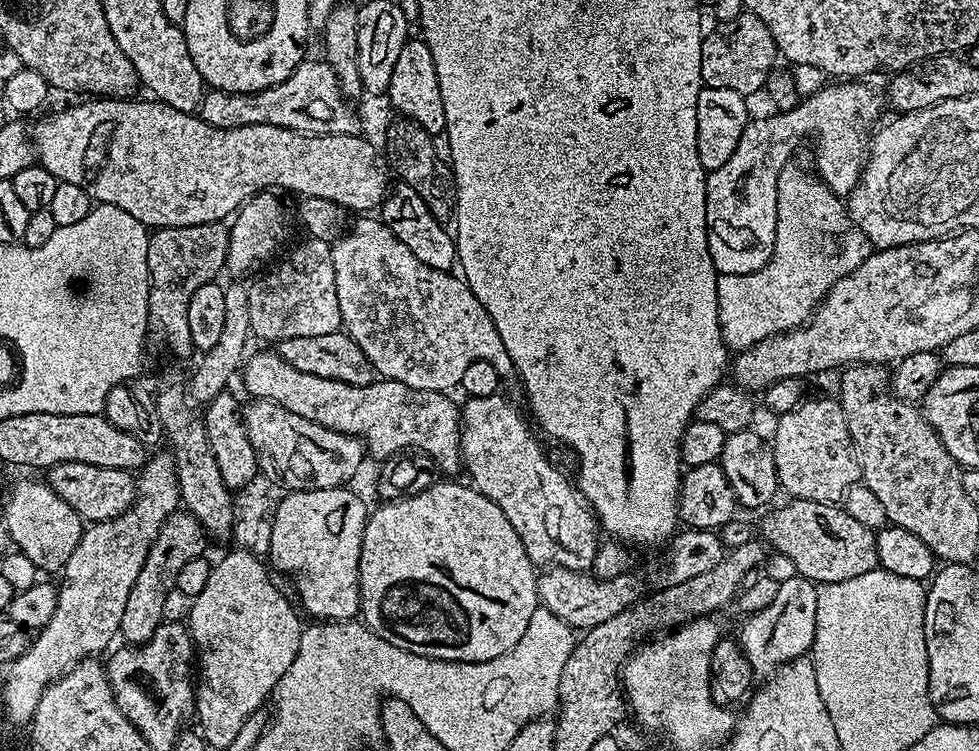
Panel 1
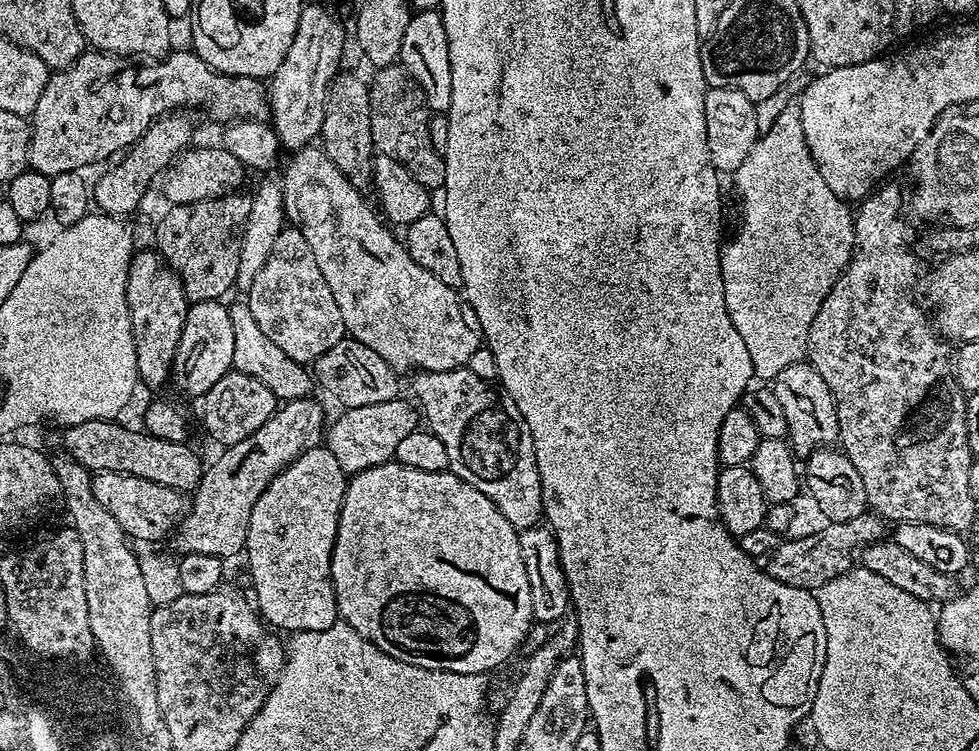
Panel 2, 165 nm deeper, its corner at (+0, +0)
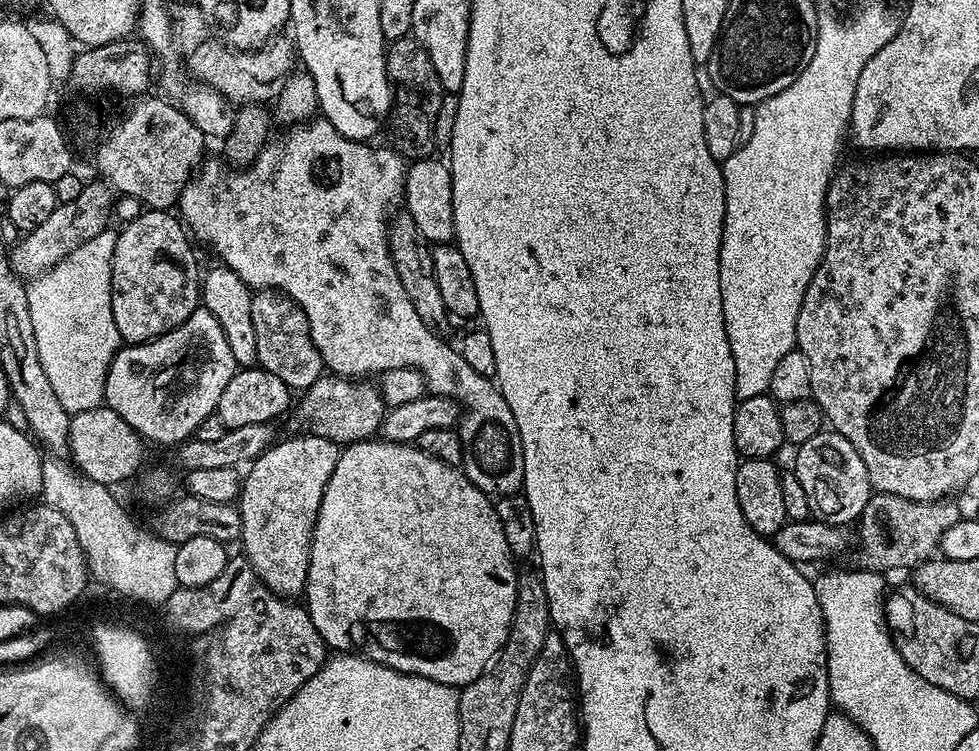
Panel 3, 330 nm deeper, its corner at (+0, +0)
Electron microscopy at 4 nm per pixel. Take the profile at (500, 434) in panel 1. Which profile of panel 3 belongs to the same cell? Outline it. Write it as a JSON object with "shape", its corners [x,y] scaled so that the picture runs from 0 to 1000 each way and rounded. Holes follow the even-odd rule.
{"shape":[[[320,157],[309,165],[304,165],[293,172],[294,182],[290,193],[285,197],[281,189],[275,190],[266,202],[266,209],[254,224],[248,226],[234,226],[224,212],[209,212],[202,228],[192,238],[192,246],[184,254],[182,268],[183,286],[190,300],[191,308],[201,321],[213,325],[225,340],[224,350],[230,357],[239,360],[247,375],[251,375],[258,386],[281,383],[290,389],[313,418],[313,429],[317,434],[317,450],[329,477],[332,491],[336,497],[352,503],[372,503],[375,495],[391,497],[393,490],[422,490],[433,499],[436,521],[443,527],[459,527],[472,541],[472,553],[468,566],[474,617],[472,627],[488,647],[488,652],[497,655],[499,662],[526,660],[535,648],[535,606],[533,605],[533,583],[529,578],[529,562],[525,562],[525,551],[521,551],[521,541],[517,541],[517,530],[513,530],[510,517],[499,502],[487,498],[472,477],[469,462],[457,458],[445,449],[446,443],[438,437],[431,423],[427,423],[427,413],[423,413],[423,402],[419,402],[419,391],[411,382],[411,370],[407,370],[407,360],[402,360],[402,349],[398,344],[396,326],[396,296],[401,286],[404,270],[410,270],[413,258],[413,232],[415,228],[414,209],[410,208],[403,197],[379,197],[376,189],[359,186],[341,173],[336,160]]]}

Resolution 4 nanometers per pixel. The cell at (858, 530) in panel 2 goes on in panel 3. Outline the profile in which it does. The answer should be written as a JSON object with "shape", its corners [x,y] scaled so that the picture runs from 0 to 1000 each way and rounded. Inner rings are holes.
{"shape":[[[895,655],[887,664],[876,694],[878,720],[873,720],[874,746],[885,762],[908,764],[914,756],[935,758],[959,731],[962,711],[983,691],[975,664],[965,663],[950,668],[934,668],[913,658]]]}

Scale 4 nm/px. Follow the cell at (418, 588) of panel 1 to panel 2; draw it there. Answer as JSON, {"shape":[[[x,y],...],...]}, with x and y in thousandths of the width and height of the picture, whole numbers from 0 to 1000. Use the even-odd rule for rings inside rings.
{"shape":[[[397,615],[386,618],[363,630],[354,640],[351,651],[351,667],[345,690],[343,720],[339,728],[337,764],[339,784],[343,792],[343,812],[346,824],[356,831],[370,850],[377,852],[386,866],[398,871],[398,876],[407,876],[411,881],[419,881],[423,887],[431,887],[435,892],[456,892],[464,897],[498,897],[502,889],[515,884],[527,868],[530,858],[534,859],[543,840],[543,803],[541,802],[541,775],[537,770],[537,754],[533,754],[533,738],[529,727],[530,707],[523,699],[492,658],[492,652],[484,652],[480,642],[468,636],[461,626],[440,628],[417,623],[413,618]]]}

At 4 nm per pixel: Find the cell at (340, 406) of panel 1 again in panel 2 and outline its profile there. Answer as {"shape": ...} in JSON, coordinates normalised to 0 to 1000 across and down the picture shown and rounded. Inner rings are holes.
{"shape":[[[252,403],[237,405],[234,409],[235,429],[239,434],[239,477],[237,487],[240,494],[255,498],[255,503],[264,503],[268,514],[272,514],[282,526],[283,534],[308,533],[321,517],[321,501],[312,486],[300,482],[296,471],[290,470],[281,457],[268,445],[264,429],[259,429],[259,418],[255,418]]]}

